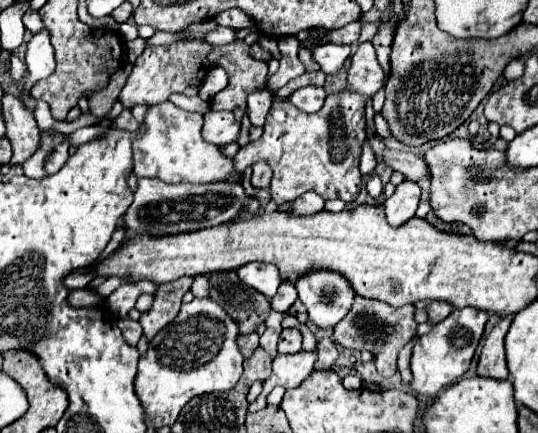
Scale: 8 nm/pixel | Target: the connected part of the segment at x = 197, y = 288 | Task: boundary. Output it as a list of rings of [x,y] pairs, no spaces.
[[[199,274],[193,278],[191,284],[191,292],[197,298],[205,298],[209,296],[209,274]]]

